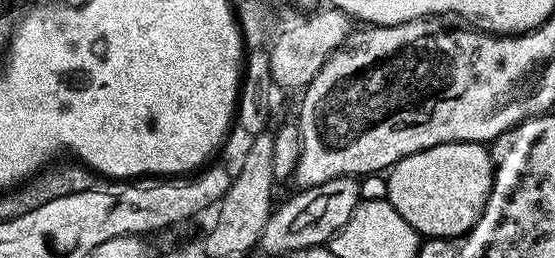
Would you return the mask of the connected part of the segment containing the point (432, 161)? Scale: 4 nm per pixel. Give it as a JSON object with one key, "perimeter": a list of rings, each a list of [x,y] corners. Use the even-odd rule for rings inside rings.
{"perimeter":[[[454,142],[411,154],[388,169],[390,206],[425,238],[464,236],[477,225],[493,188],[493,157],[481,142]]]}

